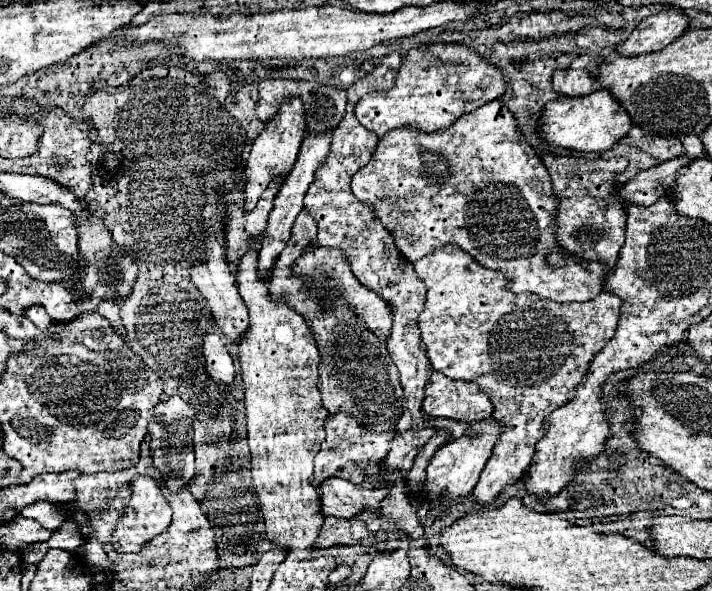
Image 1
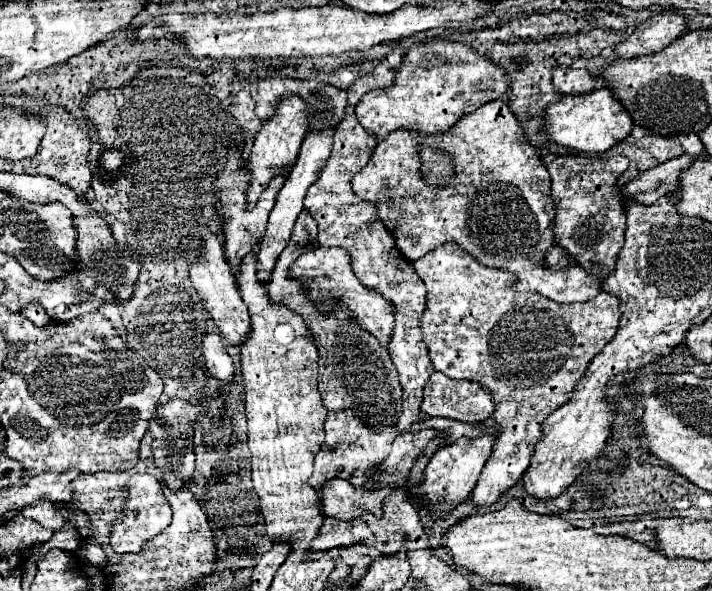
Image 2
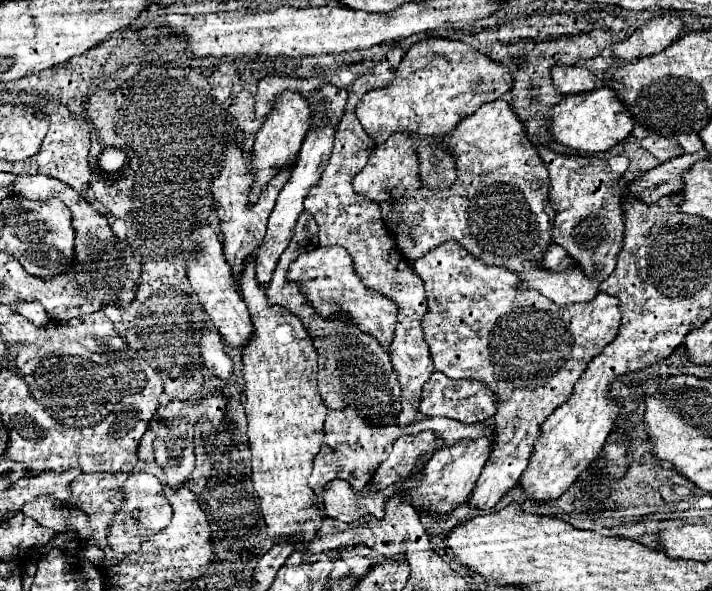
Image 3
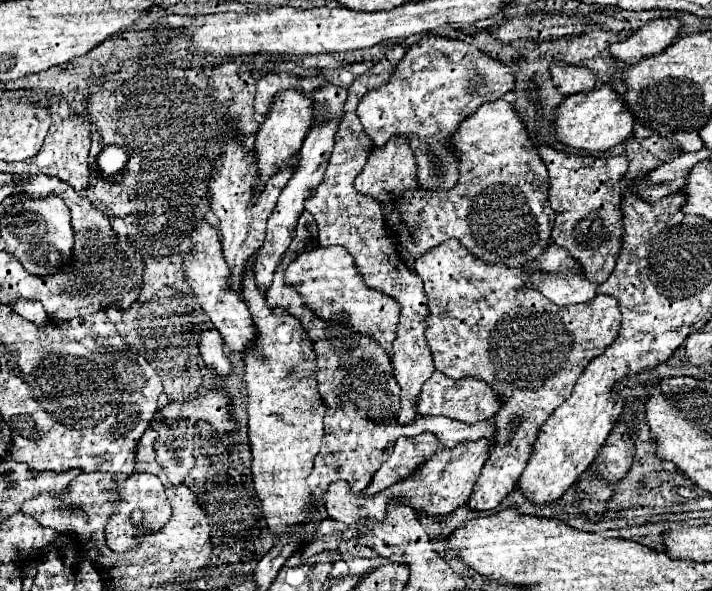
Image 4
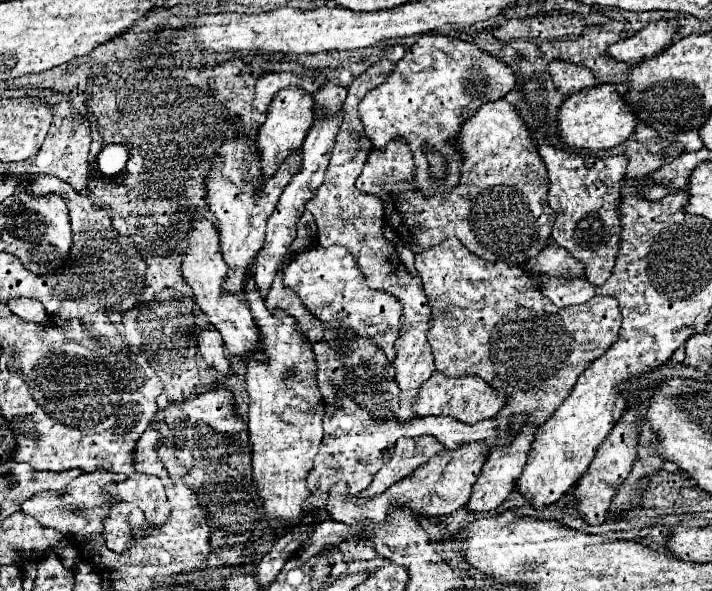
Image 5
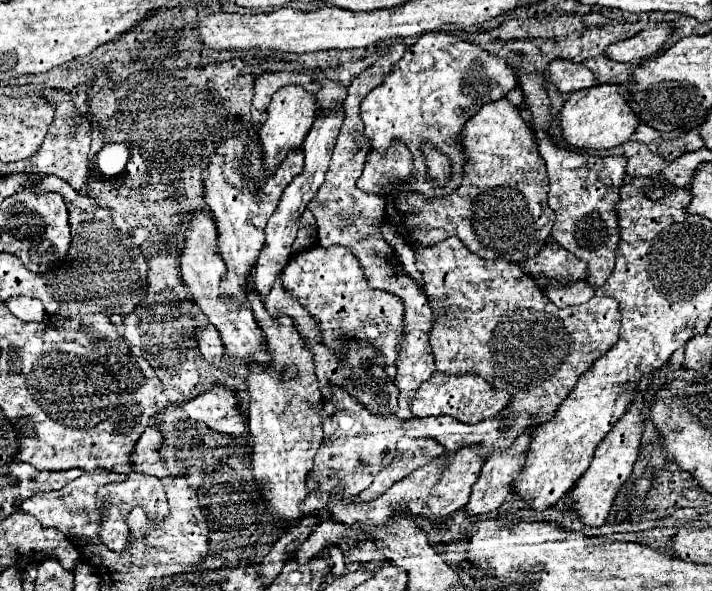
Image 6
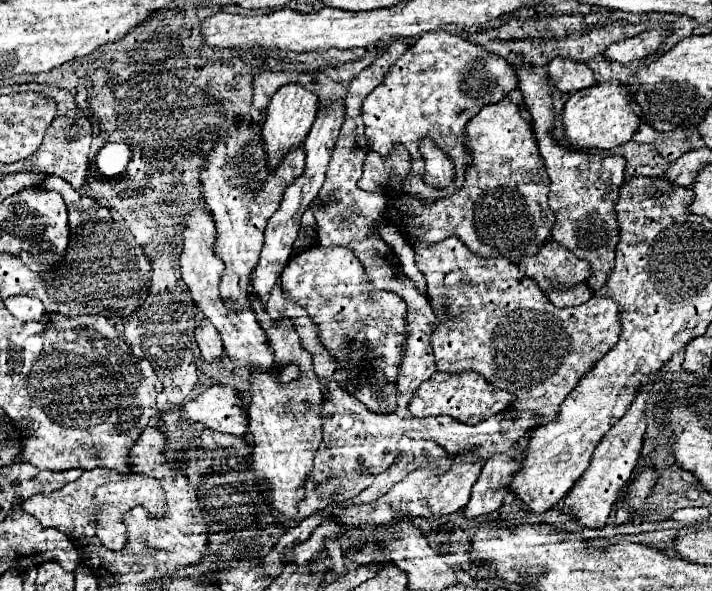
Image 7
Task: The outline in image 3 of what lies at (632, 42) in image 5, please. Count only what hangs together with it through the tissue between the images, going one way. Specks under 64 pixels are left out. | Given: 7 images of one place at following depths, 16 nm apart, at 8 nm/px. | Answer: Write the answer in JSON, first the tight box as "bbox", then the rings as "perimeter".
{"bbox":[610,16,682,62],"perimeter":[[[658,16],[640,26],[628,40],[612,44],[610,50],[618,60],[632,62],[644,56],[652,56],[670,46],[682,30],[678,16]]]}

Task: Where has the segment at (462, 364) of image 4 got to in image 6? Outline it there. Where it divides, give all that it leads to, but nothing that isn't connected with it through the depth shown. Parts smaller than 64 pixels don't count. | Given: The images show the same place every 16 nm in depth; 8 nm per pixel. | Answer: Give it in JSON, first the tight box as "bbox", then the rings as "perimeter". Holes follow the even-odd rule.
{"bbox":[416,236,620,516],"perimeter":[[[456,236],[432,246],[416,248],[416,266],[424,276],[426,296],[436,316],[436,324],[430,332],[436,368],[452,376],[464,372],[480,374],[494,388],[512,394],[514,400],[502,410],[502,416],[526,410],[548,422],[556,416],[556,408],[564,402],[564,396],[572,392],[576,380],[618,340],[620,310],[616,308],[616,300],[608,296],[592,296],[580,306],[556,308],[534,280],[520,272],[518,264],[508,264],[504,258],[484,260],[472,254]],[[532,430],[524,432],[524,436],[516,438],[516,444],[508,452],[496,452],[492,460],[486,460],[482,466],[482,474],[476,480],[472,488],[470,502],[466,504],[468,516],[488,514],[502,506],[504,500],[508,500],[512,492],[512,480],[520,474],[520,468],[524,466],[524,456],[528,450],[528,444],[532,440]]]}

